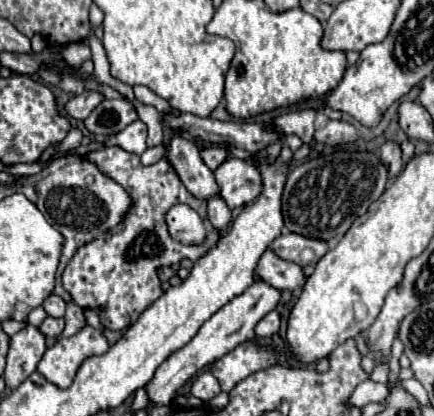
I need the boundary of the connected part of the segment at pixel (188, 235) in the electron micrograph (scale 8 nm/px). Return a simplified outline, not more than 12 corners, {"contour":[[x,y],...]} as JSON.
{"contour":[[185,204],[171,207],[168,230],[181,243],[201,243],[201,217]]}

